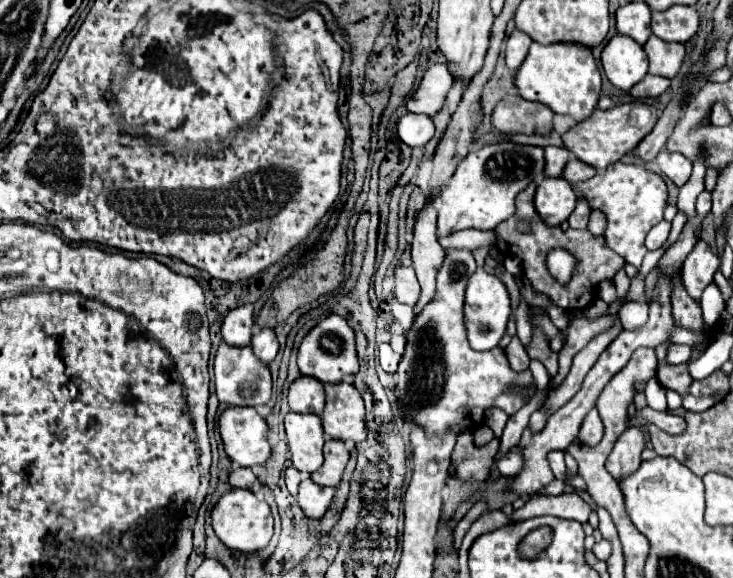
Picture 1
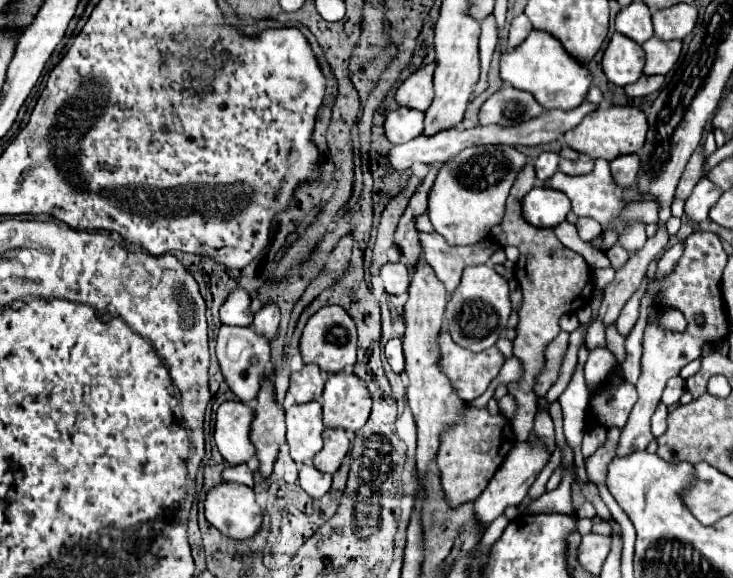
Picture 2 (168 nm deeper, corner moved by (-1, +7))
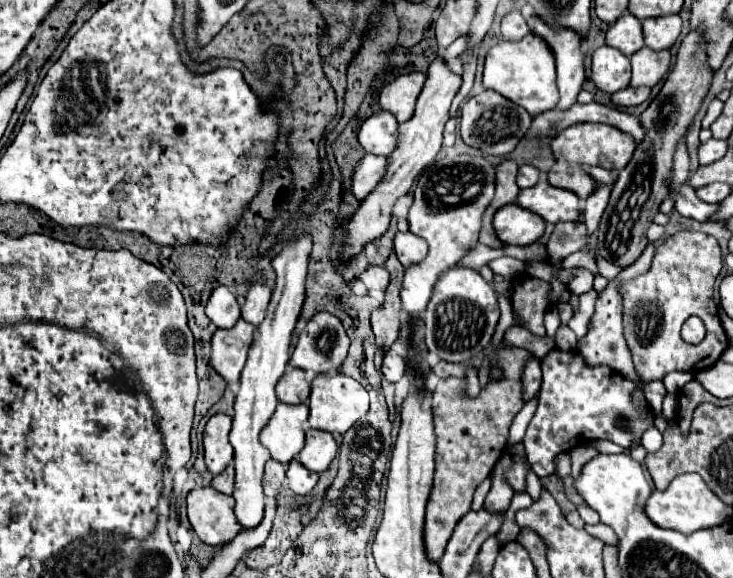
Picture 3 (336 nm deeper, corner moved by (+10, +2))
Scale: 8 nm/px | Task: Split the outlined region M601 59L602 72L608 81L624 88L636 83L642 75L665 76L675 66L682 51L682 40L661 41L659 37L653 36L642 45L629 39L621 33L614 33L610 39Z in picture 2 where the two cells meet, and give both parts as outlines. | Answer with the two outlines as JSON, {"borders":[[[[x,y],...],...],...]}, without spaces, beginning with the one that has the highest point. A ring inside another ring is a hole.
{"borders":[[[[614,33],[601,59],[602,72],[608,81],[624,88],[643,75],[645,53],[641,45],[621,33]]],[[[653,36],[641,45],[645,53],[643,75],[665,76],[675,66],[682,51],[682,40],[661,41]]]]}

